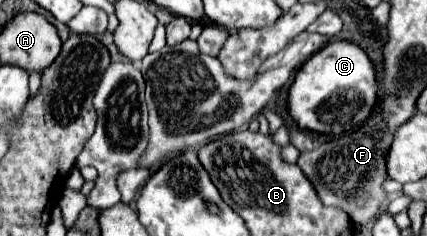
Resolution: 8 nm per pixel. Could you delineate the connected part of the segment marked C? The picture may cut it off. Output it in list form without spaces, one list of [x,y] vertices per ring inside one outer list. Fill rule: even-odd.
[[[331,40],[299,68],[289,90],[289,114],[303,130],[345,134],[369,118],[379,102],[377,92],[377,68],[373,60],[355,42]]]

